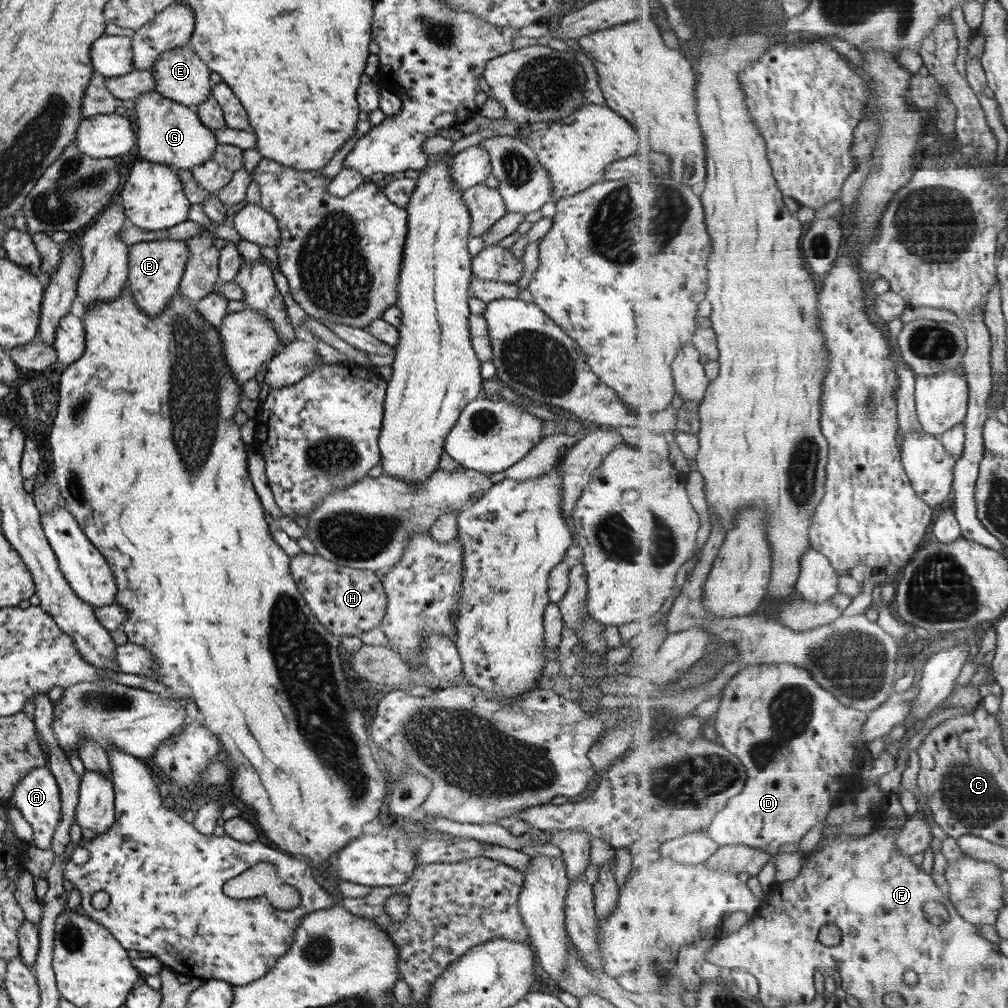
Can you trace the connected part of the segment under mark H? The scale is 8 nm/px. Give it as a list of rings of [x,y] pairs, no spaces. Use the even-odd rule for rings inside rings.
[[[304,552],[290,557],[288,569],[311,614],[325,630],[328,630],[335,637],[358,637],[362,632],[377,627],[383,618],[386,609],[386,594],[381,580],[377,578],[373,571],[339,566],[317,554]]]

